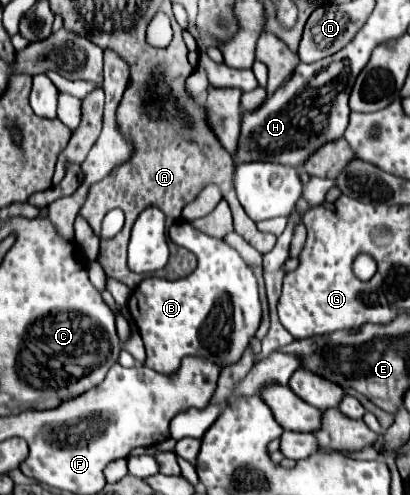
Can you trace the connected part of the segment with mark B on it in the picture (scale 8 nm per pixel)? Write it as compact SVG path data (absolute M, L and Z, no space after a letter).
M177 221L169 229L169 239L197 257L197 269L177 281L143 279L131 293L127 307L145 343L145 365L163 375L173 375L183 357L203 357L219 367L235 365L261 323L259 285L251 267L237 251L229 251L223 239L193 235L189 221Z

